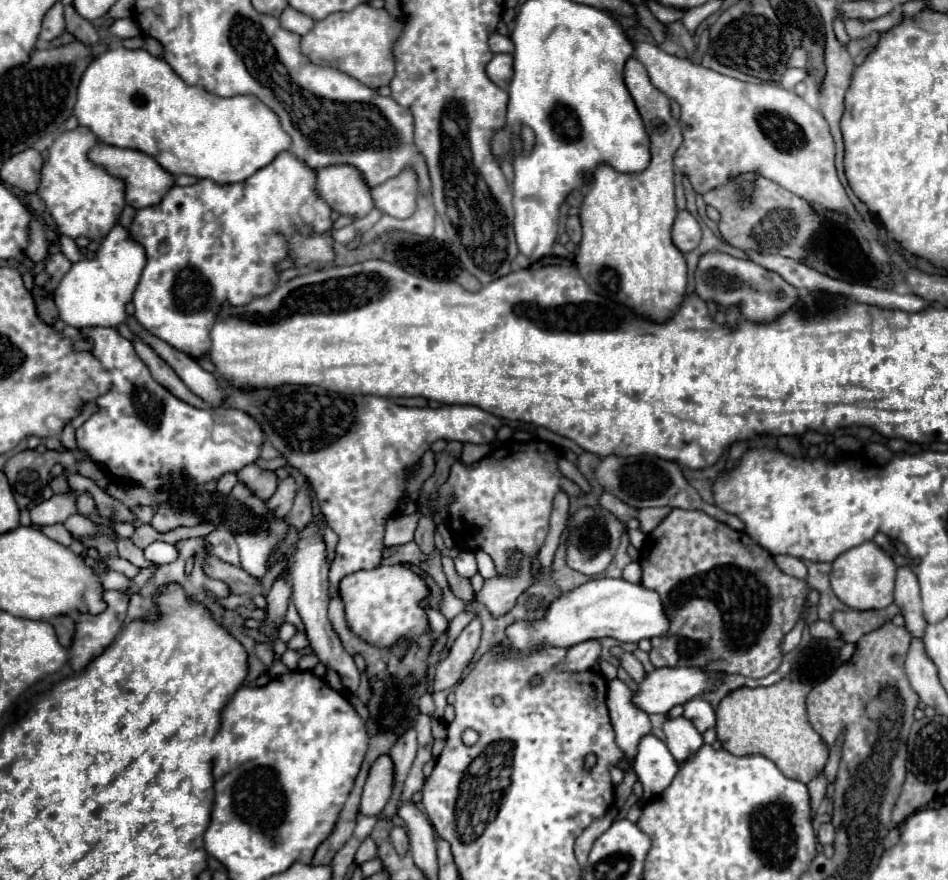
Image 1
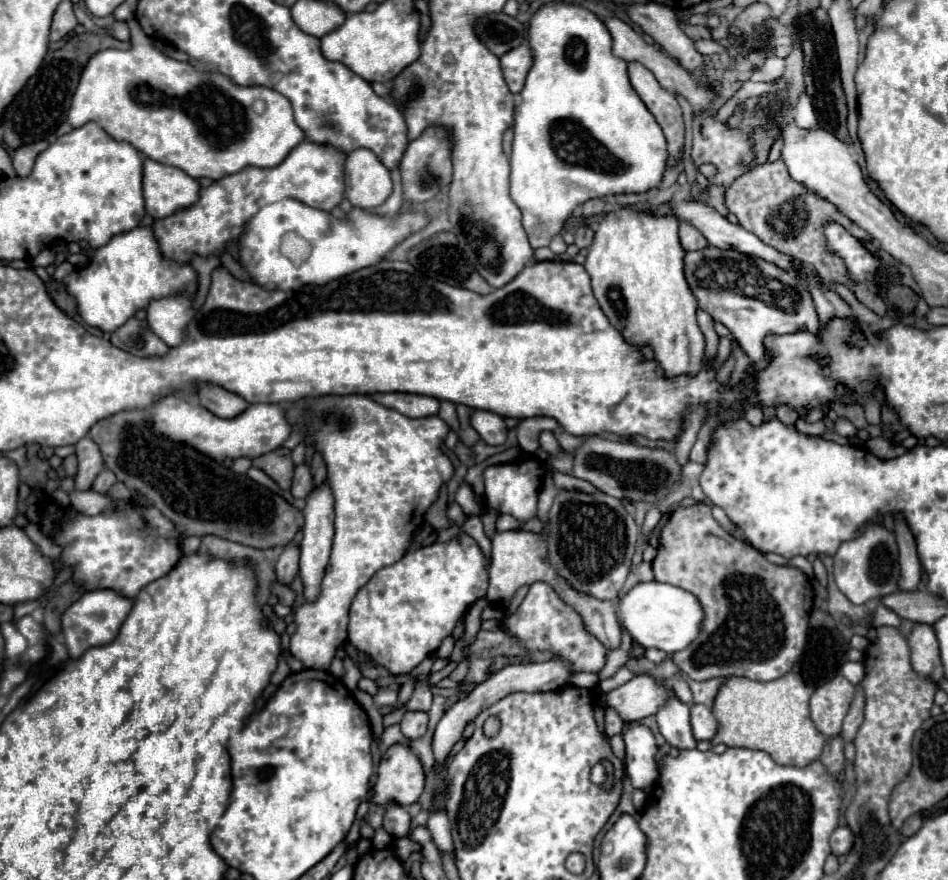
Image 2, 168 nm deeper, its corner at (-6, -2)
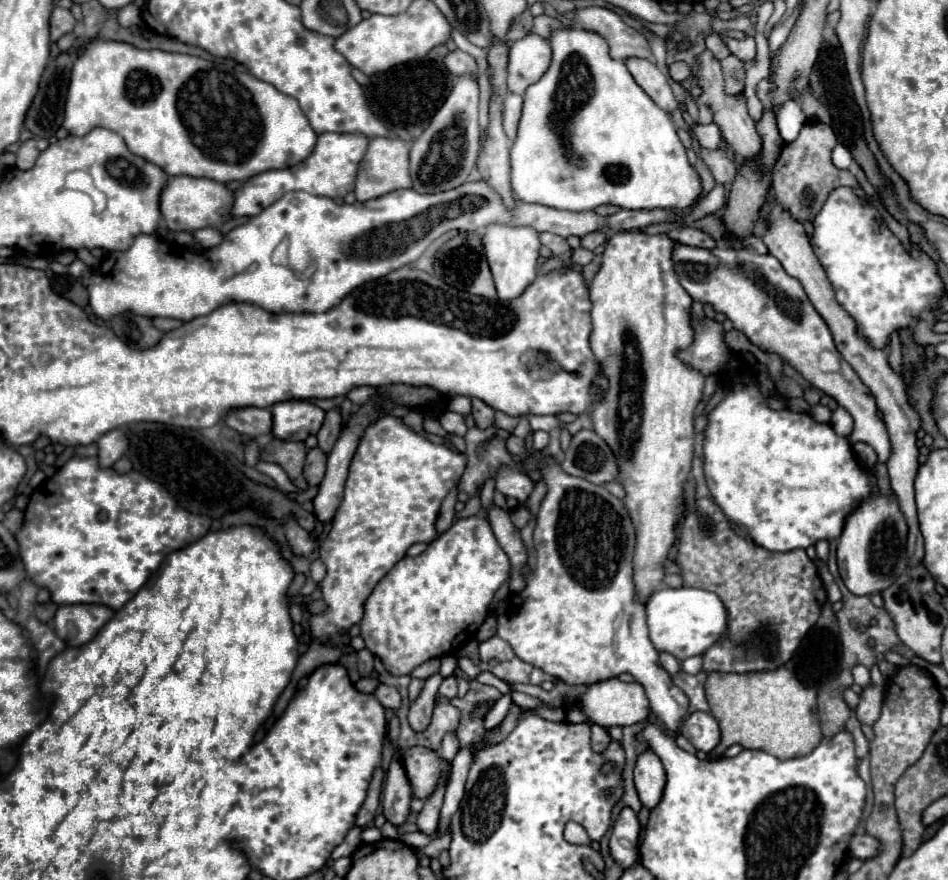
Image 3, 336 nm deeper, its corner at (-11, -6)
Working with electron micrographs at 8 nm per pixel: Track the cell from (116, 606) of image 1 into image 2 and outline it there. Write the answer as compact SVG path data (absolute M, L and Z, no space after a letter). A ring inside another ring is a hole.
M108 588L84 592L84 596L62 614L62 634L66 638L66 648L70 652L70 658L78 660L90 646L110 644L118 636L118 630L124 624L126 616L130 614L132 606L134 606L134 598L122 596L120 592Z

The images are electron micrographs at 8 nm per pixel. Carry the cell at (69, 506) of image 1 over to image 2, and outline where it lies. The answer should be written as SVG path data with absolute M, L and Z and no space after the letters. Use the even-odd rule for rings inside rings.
M86 436L76 444L76 458L78 458L78 474L74 478L76 490L90 490L94 478L102 470L102 456L98 446Z

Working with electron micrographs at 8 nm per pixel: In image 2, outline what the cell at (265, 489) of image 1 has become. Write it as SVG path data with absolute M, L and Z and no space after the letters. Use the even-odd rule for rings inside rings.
M276 448L276 450L272 450L264 456L254 458L252 466L266 472L282 490L290 488L292 474L294 474L294 464L292 464L292 458L290 458L290 450Z

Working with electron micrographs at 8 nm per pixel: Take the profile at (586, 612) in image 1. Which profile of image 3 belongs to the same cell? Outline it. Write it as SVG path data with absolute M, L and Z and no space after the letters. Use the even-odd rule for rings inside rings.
M659 588L645 604L649 638L655 648L667 650L679 660L703 654L727 630L727 610L717 594L701 588Z

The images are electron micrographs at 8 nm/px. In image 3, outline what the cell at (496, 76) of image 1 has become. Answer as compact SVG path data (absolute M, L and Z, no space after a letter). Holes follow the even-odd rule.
M533 32L515 40L509 50L509 92L525 94L527 86L535 84L551 64L551 46L547 38Z

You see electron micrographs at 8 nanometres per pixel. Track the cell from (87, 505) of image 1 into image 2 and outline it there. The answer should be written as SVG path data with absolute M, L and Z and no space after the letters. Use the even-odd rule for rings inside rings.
M102 470L102 472L96 476L92 490L94 490L94 492L108 492L114 482L116 482L116 476L114 476L110 470Z

